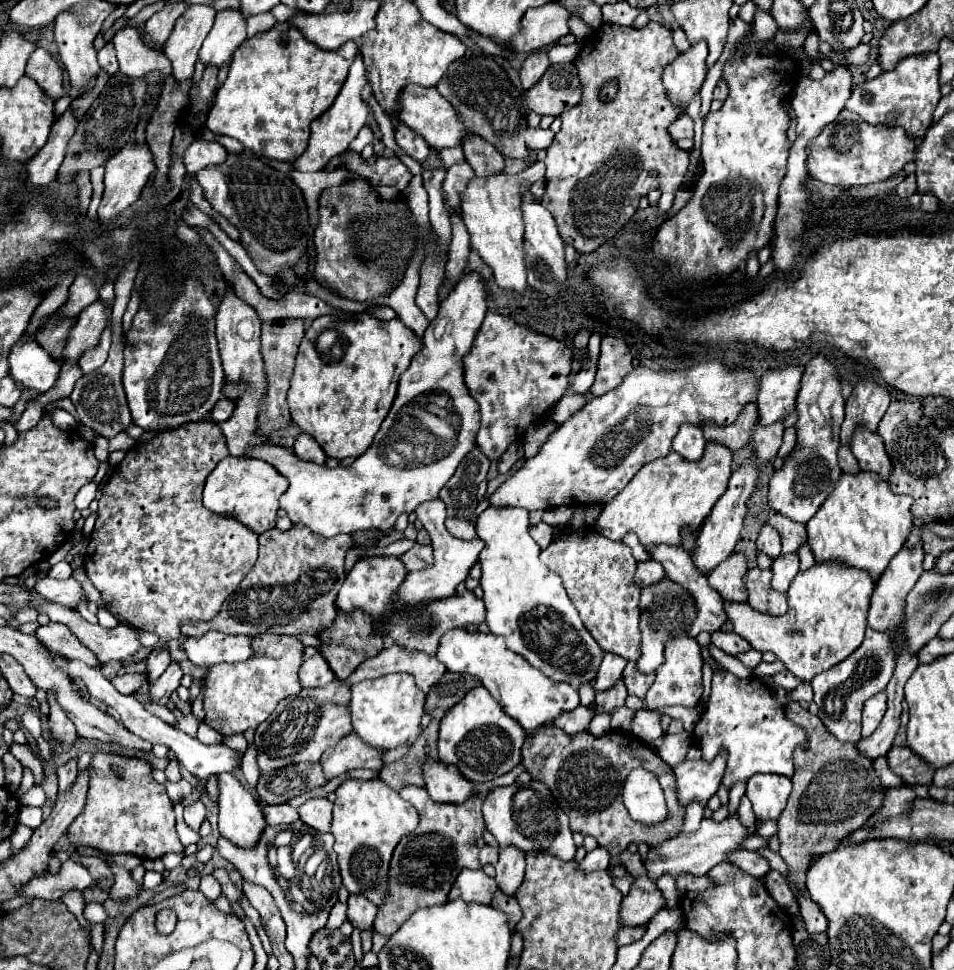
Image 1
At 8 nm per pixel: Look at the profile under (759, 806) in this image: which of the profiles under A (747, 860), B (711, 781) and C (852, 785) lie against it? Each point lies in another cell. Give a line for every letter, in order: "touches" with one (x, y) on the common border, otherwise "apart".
A: apart
B: apart
C: touches (787, 798)

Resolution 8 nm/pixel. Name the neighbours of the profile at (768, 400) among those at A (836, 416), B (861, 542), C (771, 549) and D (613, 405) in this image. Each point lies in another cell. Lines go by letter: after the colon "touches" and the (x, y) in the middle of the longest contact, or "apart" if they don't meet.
A: touches (799, 388)
B: apart
C: apart
D: touches (757, 391)

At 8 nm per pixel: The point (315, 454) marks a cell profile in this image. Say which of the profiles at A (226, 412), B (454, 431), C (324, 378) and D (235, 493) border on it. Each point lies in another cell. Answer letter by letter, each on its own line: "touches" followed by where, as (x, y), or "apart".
A: apart
B: touches (306, 460)
C: touches (316, 441)
D: apart

